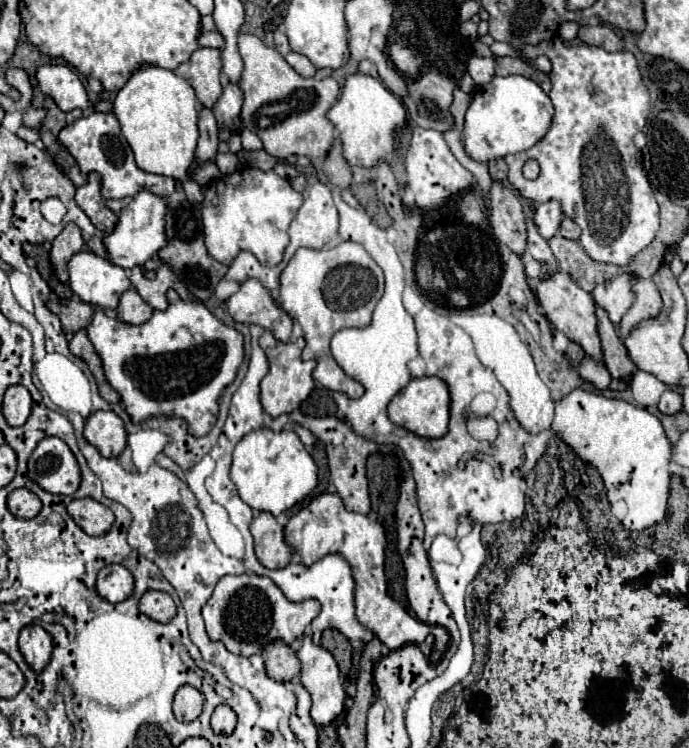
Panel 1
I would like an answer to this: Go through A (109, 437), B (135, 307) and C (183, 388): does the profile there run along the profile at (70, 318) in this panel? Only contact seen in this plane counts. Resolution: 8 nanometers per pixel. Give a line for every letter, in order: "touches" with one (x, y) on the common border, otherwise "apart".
A: apart
B: apart
C: touches (90, 318)

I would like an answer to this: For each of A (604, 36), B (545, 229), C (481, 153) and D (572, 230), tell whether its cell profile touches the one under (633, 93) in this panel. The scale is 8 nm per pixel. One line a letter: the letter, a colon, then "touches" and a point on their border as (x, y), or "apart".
A: touches (600, 47)
B: touches (549, 201)
C: touches (543, 135)
D: touches (576, 223)

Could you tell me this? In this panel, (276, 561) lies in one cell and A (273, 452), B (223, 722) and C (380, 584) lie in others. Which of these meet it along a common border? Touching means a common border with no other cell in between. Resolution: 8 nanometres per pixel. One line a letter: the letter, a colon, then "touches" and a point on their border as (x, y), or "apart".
A: touches (267, 511)
B: apart
C: touches (286, 542)

